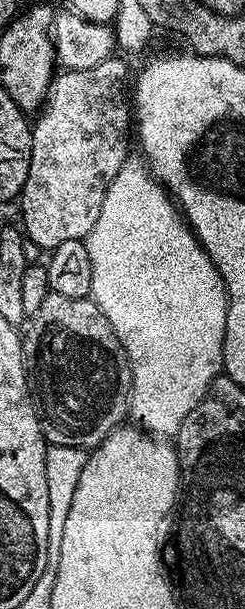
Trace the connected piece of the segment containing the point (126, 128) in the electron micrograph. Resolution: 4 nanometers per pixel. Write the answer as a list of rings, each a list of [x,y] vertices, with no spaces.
[[[112,57],[101,61],[101,65],[93,65],[93,69],[64,70],[62,73],[56,74],[51,80],[51,88],[47,90],[47,98],[43,100],[41,110],[38,112],[37,118],[39,120],[34,120],[31,129],[29,173],[25,177],[25,185],[22,191],[17,196],[17,204],[19,203],[19,215],[23,218],[21,230],[24,236],[42,249],[54,249],[57,245],[61,245],[65,241],[73,241],[74,239],[86,240],[87,235],[93,229],[93,225],[97,225],[97,217],[101,217],[101,205],[105,201],[105,193],[109,189],[113,177],[117,177],[117,173],[123,168],[124,163],[128,162],[127,142],[130,139],[132,142],[133,139],[133,103],[129,98],[127,63],[119,58],[123,57]]]

